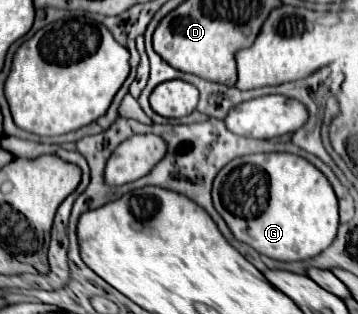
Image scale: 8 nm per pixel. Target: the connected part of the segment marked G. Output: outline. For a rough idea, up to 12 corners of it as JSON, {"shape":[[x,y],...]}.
{"shape":[[292,153],[232,159],[212,199],[276,261],[330,247],[338,199]]}

